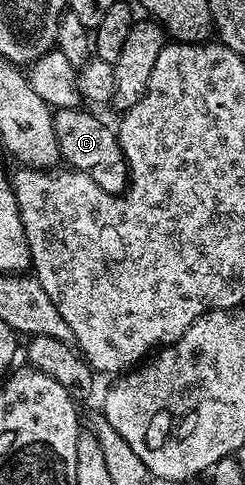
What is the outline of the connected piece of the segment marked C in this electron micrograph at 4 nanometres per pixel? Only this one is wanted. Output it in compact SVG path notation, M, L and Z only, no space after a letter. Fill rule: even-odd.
M89 108L59 109L54 114L56 143L61 160L69 168L86 173L104 191L121 194L128 184L126 156L118 142L118 134L110 129Z

